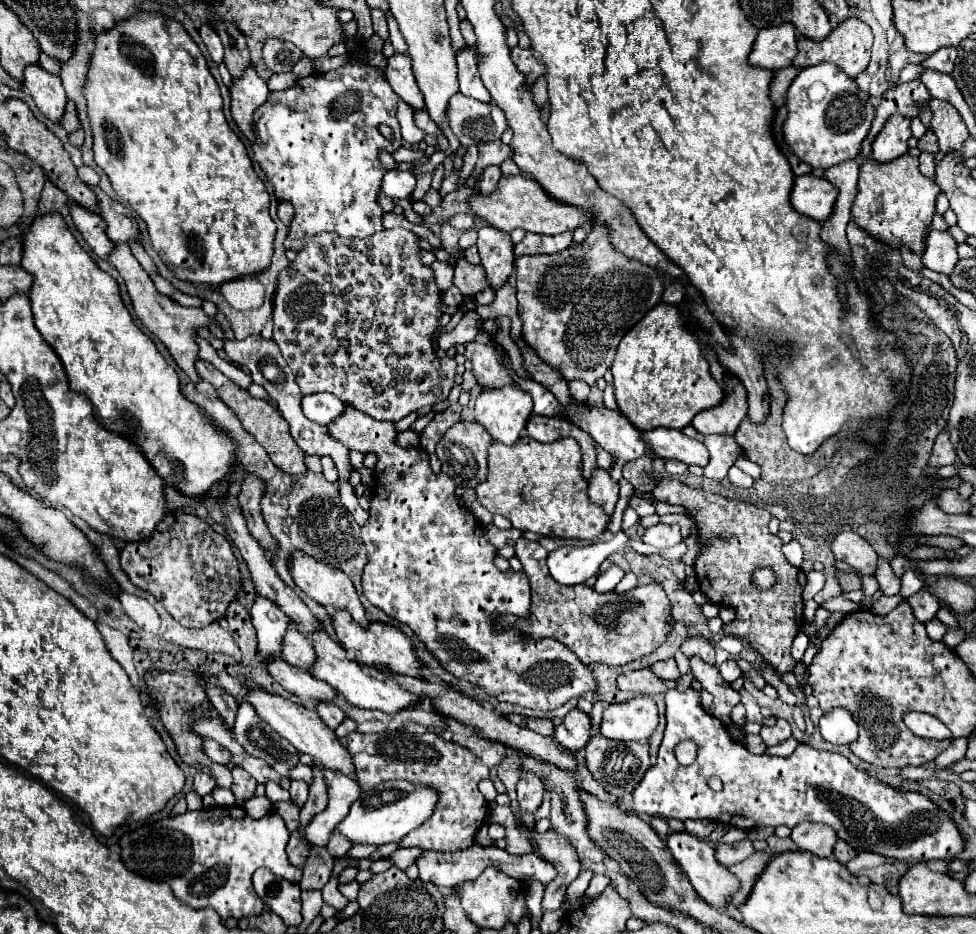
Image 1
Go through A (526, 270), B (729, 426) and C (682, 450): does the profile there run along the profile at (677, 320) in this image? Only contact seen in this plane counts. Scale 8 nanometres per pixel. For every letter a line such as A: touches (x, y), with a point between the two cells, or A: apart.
A: touches (628, 331)
B: touches (708, 407)
C: touches (660, 427)

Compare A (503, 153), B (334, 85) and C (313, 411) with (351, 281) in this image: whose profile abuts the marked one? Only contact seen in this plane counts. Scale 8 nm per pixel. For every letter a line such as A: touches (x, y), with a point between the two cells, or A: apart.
A: apart
B: touches (339, 235)
C: touches (325, 391)

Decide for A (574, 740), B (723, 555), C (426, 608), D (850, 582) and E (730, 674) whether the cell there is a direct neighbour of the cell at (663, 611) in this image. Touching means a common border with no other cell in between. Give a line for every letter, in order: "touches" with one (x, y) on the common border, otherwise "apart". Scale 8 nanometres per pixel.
A: apart
B: apart
C: touches (531, 634)
D: apart
E: apart

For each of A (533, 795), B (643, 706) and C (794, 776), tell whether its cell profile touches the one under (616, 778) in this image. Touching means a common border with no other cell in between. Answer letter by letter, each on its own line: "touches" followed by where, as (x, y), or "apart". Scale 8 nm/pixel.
A: apart
B: touches (620, 741)
C: touches (641, 779)

